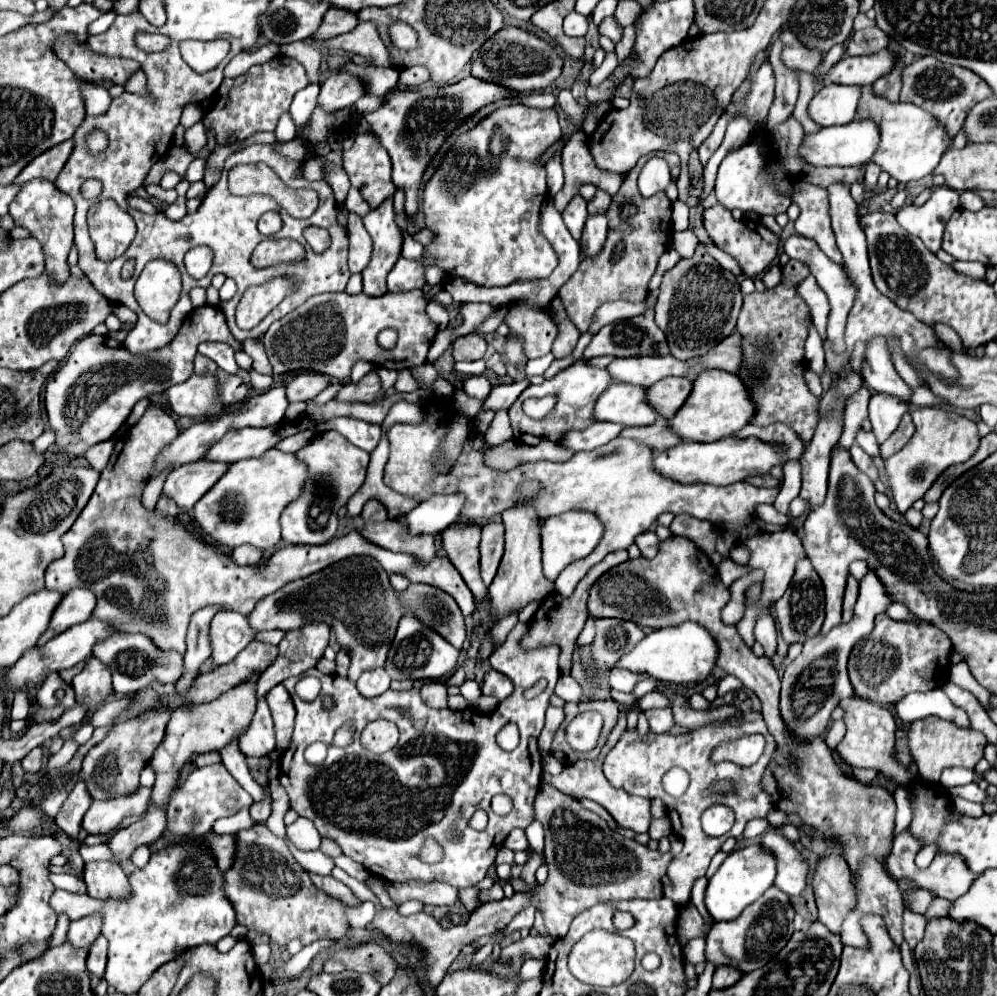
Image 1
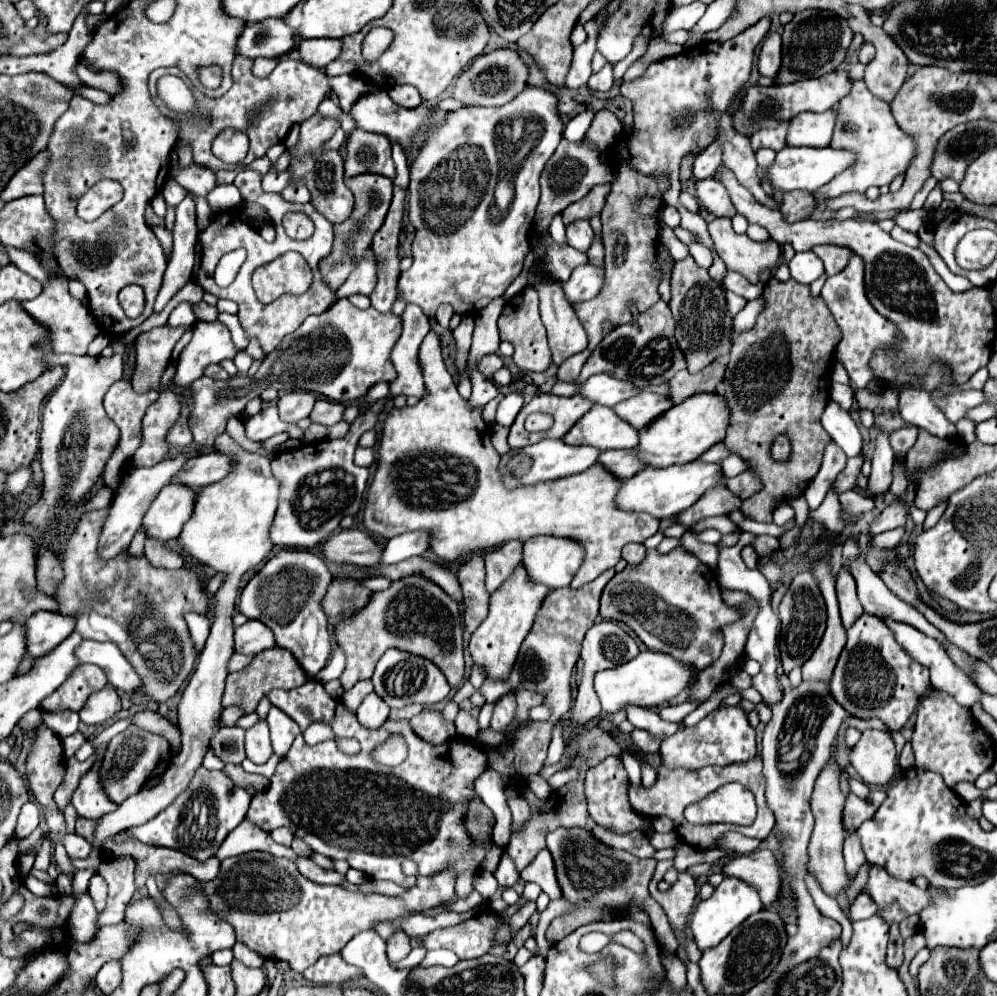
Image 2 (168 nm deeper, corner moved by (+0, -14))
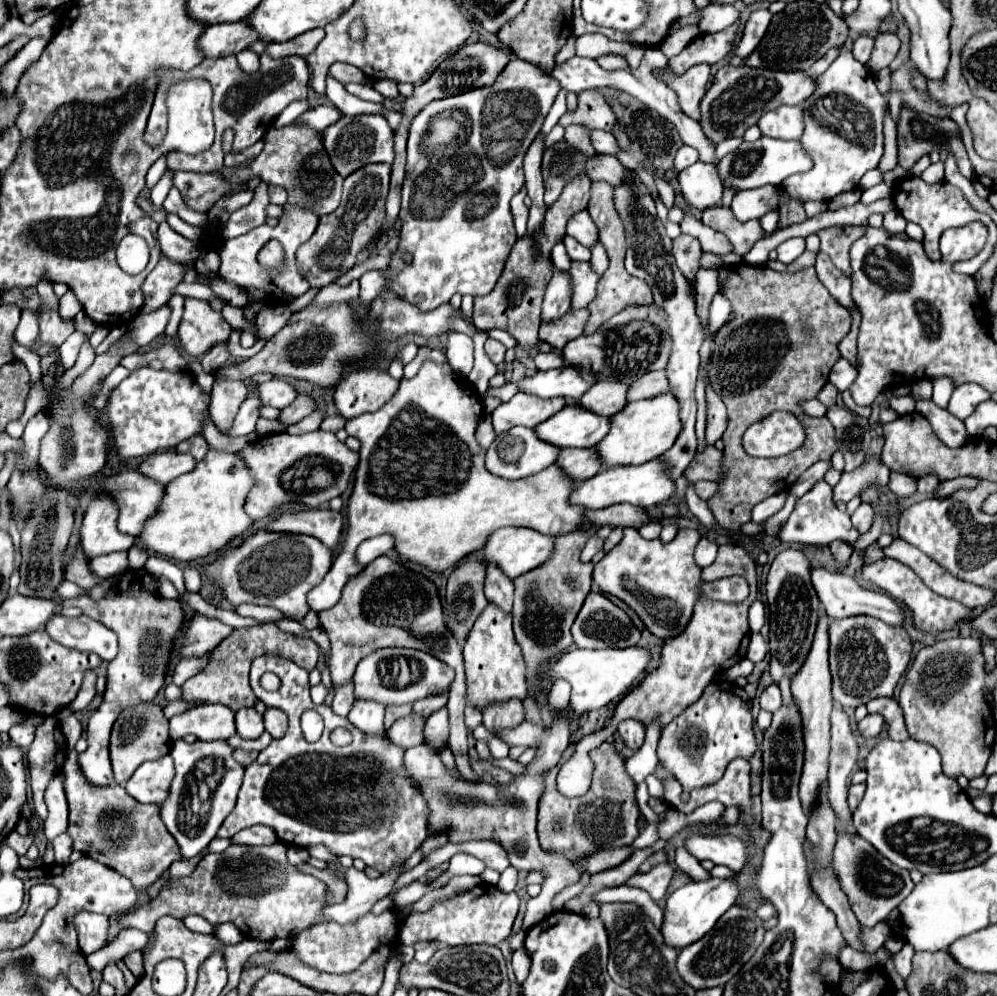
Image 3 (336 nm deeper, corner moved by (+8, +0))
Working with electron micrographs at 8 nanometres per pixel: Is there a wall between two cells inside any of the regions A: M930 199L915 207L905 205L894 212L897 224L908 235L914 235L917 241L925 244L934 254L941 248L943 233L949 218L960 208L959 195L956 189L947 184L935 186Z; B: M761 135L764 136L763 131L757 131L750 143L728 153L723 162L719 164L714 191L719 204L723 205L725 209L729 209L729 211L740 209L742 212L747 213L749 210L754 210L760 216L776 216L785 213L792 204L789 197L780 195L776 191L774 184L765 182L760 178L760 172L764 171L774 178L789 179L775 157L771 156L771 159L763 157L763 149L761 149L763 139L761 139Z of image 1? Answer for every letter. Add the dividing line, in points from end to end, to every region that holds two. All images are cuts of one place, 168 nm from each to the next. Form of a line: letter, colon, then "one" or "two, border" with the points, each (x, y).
A: one
B: one

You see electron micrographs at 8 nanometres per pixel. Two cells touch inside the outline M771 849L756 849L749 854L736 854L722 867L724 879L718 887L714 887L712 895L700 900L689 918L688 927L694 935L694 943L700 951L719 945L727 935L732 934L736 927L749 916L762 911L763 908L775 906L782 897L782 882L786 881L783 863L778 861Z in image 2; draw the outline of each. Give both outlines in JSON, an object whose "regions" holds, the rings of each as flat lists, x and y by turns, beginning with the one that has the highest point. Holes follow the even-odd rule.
{"regions":[[[756,849,749,854,736,854,722,867,724,876,745,880,757,887,764,908,775,906,782,897,782,882,786,881,783,863,778,861,771,849]],[[724,876,723,881,718,887,714,887,712,895,700,900,689,918,688,927,691,928,694,935,694,943,700,951,710,949,719,945,727,935,732,934,736,927,747,920,749,916,755,915,764,908,757,887,745,880,733,876]]]}

